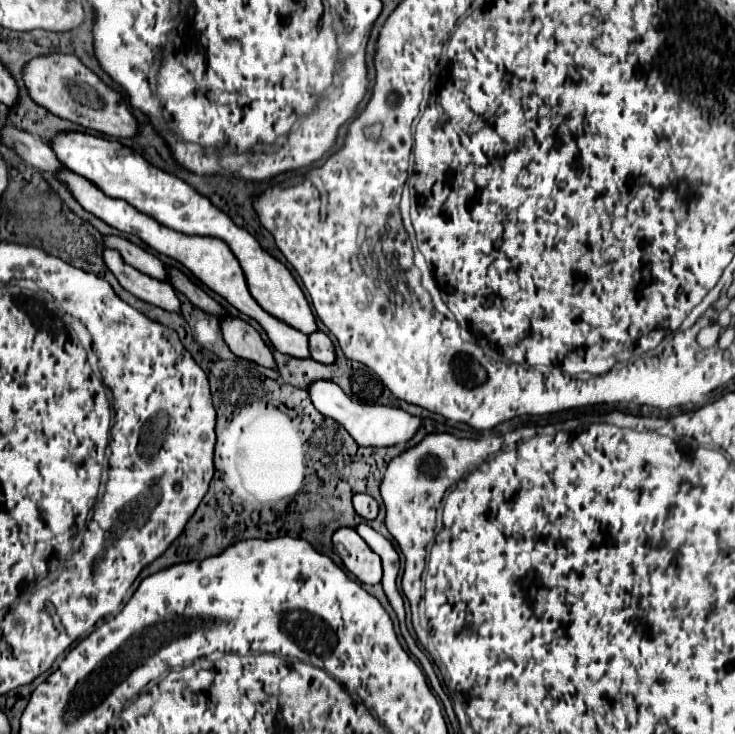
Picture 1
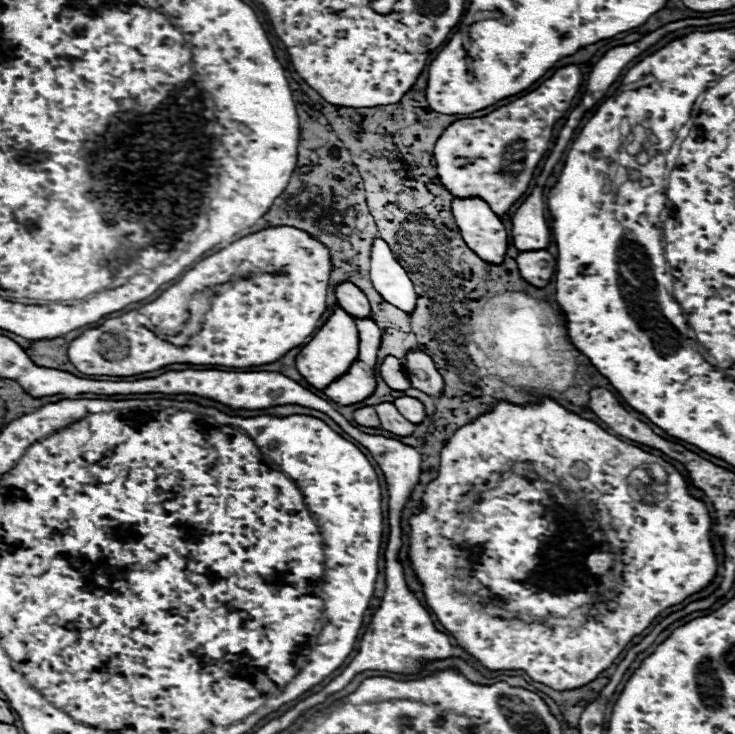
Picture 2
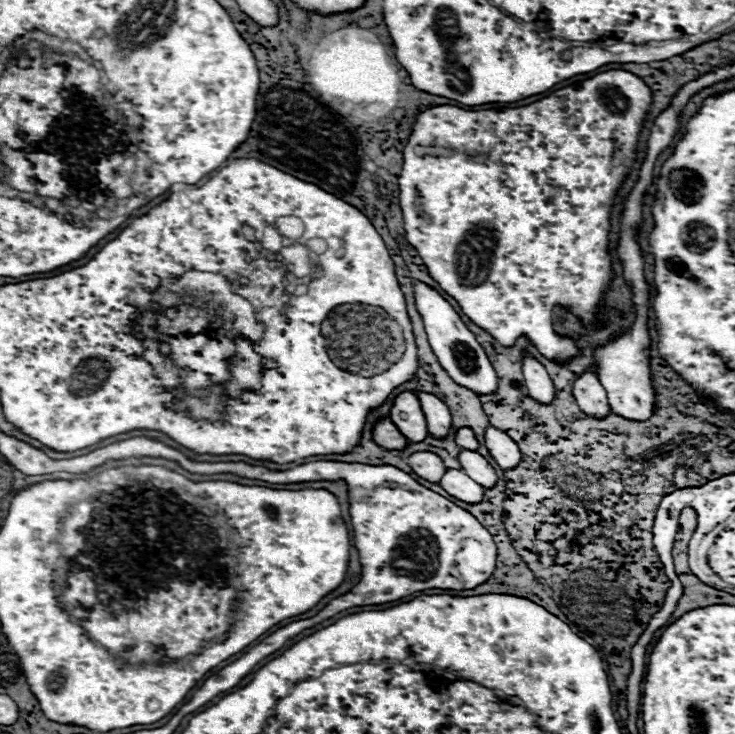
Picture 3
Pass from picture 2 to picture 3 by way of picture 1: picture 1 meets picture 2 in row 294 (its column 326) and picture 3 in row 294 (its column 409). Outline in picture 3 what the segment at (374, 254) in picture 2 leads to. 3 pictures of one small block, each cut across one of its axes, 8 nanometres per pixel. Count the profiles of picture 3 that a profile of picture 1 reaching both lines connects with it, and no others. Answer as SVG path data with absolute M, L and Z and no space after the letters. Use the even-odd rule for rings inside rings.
M420 280L414 282L414 302L416 302L416 308L422 316L430 348L434 350L440 366L450 374L450 378L454 378L454 382L470 388L476 394L494 392L498 386L498 378L494 374L494 368L492 368L484 348L476 342L476 336L460 320L458 312L452 308L452 304L448 300L444 300L434 288L430 288L428 284L424 284Z

